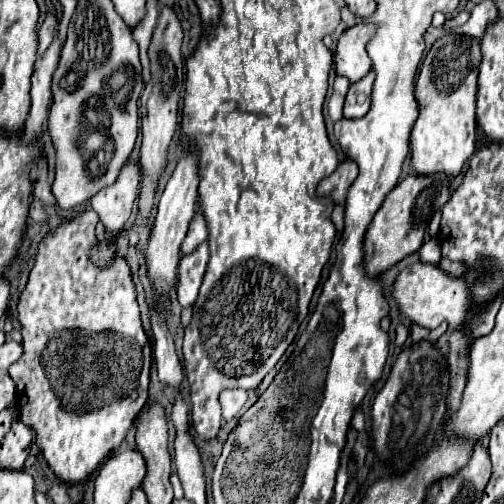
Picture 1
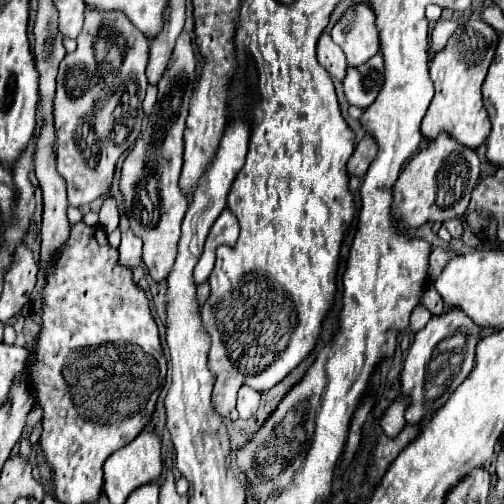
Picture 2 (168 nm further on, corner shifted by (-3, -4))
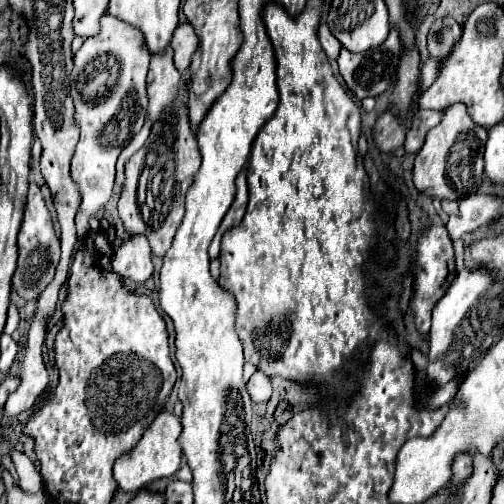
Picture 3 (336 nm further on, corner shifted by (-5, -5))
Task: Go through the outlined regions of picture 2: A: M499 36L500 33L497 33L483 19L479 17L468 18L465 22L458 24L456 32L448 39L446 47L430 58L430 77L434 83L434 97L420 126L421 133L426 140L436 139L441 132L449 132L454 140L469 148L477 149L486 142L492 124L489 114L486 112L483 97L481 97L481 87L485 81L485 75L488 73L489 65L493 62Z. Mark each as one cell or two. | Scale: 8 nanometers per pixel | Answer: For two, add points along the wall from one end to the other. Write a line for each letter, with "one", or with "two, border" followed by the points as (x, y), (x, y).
A: one

